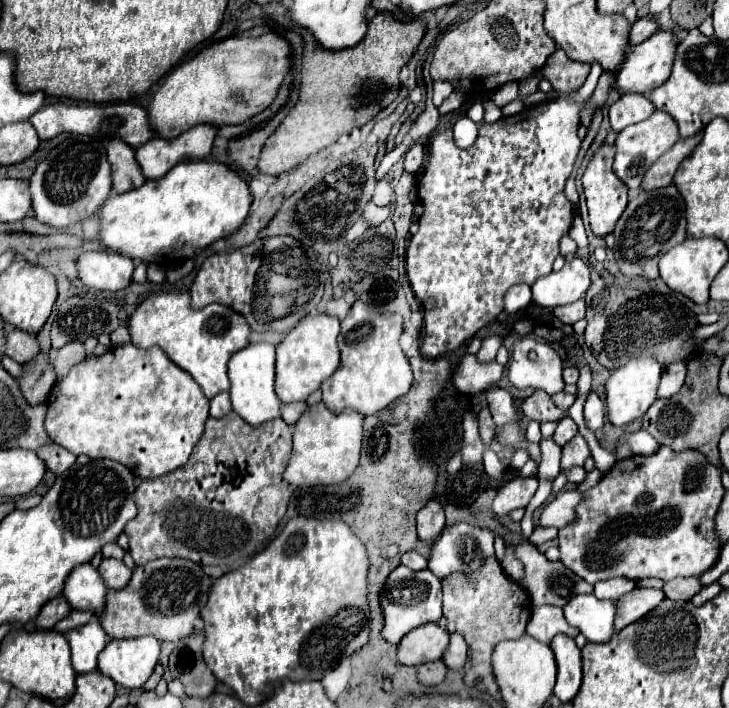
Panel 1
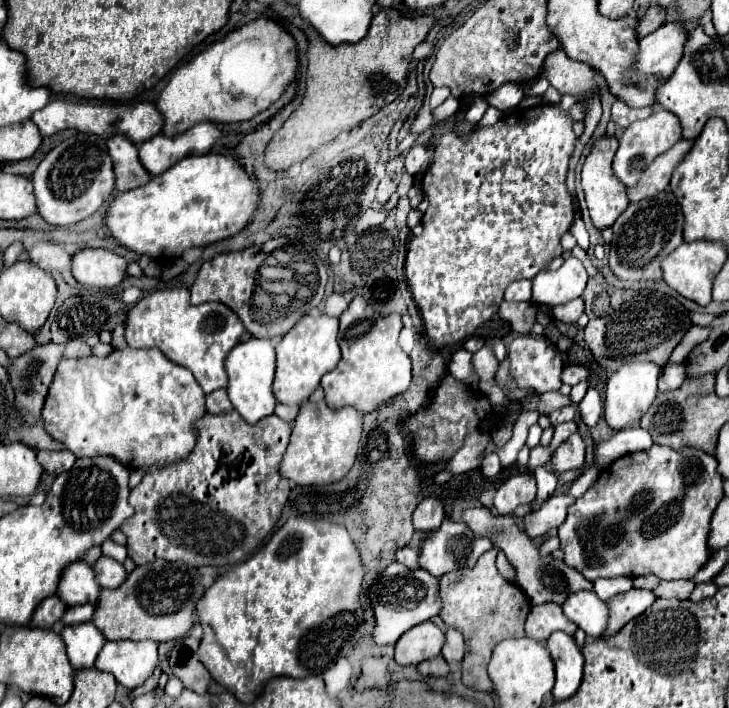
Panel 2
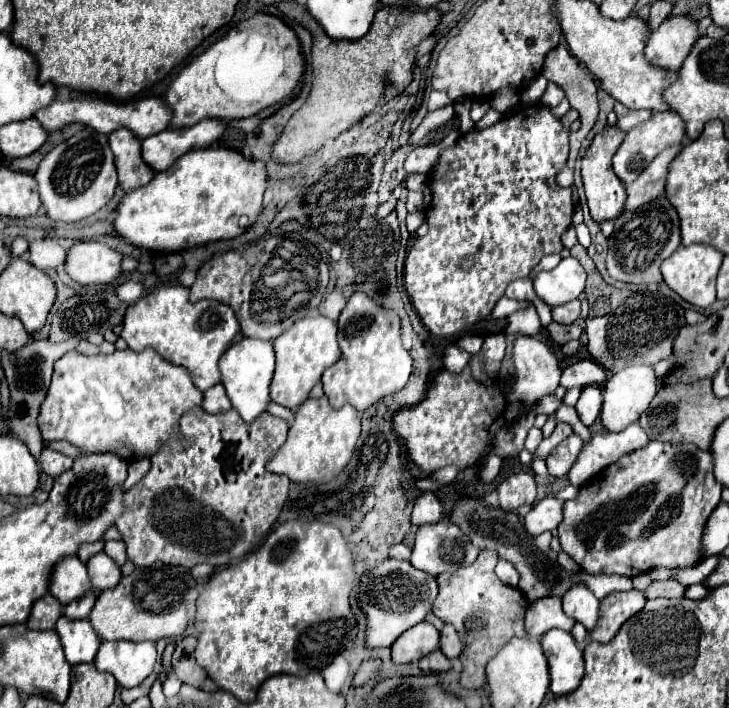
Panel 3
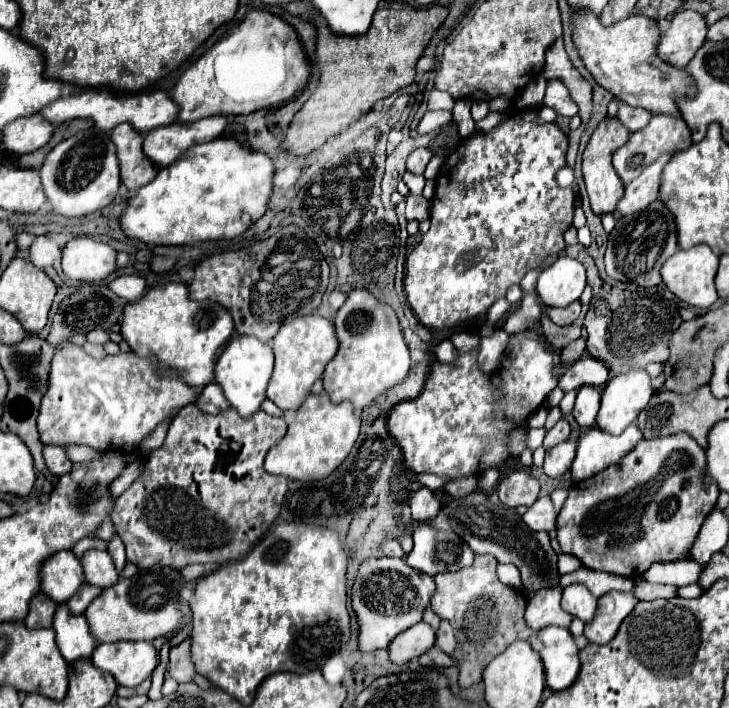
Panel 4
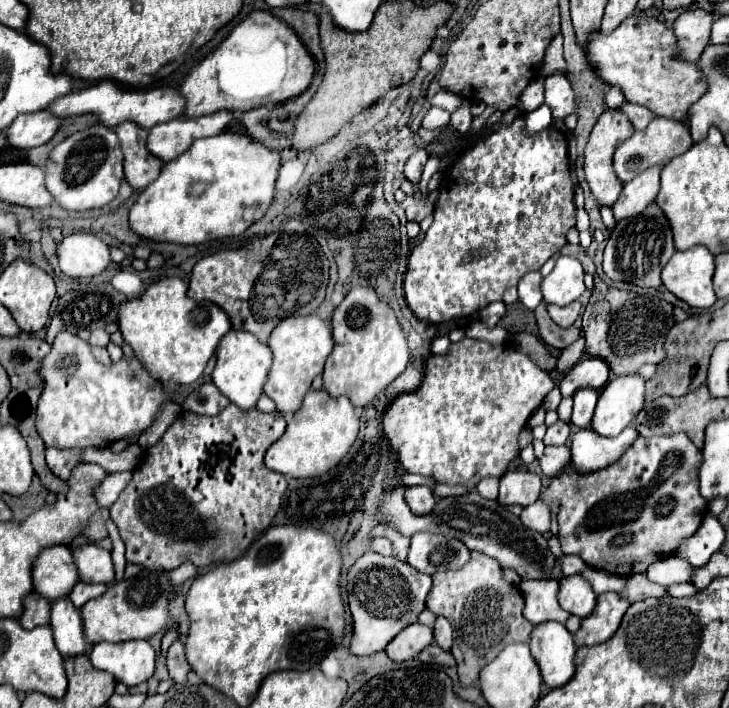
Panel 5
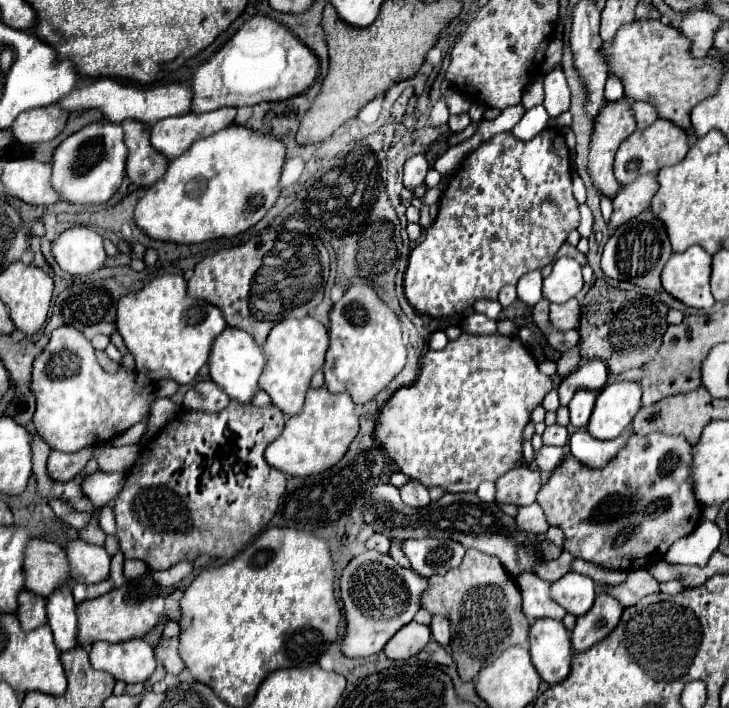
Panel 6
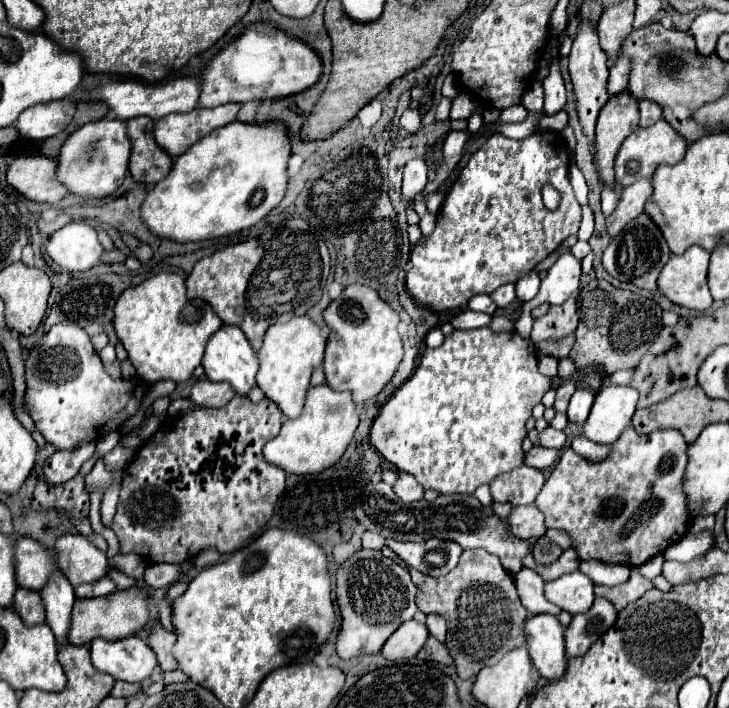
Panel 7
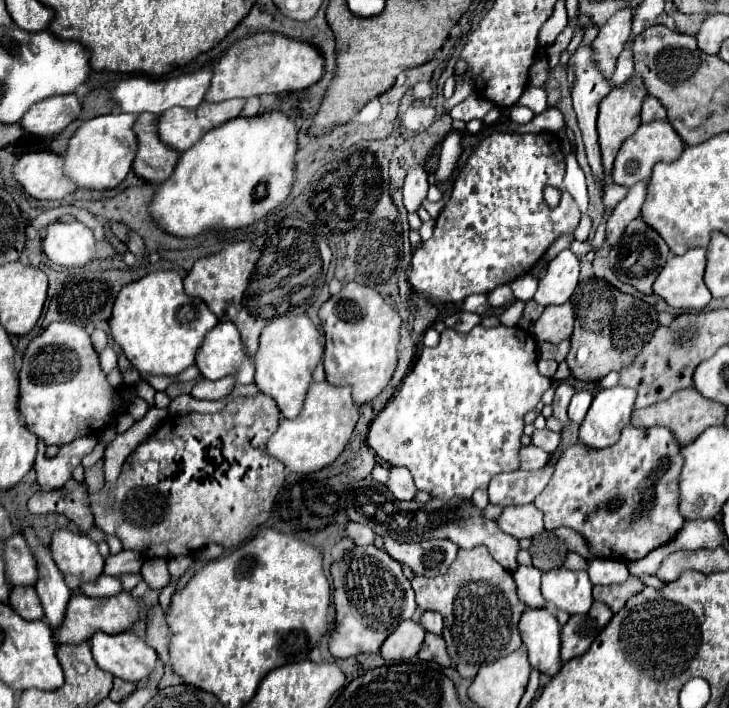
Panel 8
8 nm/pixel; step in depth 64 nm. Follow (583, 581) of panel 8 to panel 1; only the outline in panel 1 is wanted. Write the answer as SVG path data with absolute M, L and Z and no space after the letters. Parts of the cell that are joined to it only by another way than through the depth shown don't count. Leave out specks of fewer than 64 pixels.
M594 594L574 596L564 606L566 622L580 630L588 642L606 644L616 634L614 620L618 612L616 600L598 600Z

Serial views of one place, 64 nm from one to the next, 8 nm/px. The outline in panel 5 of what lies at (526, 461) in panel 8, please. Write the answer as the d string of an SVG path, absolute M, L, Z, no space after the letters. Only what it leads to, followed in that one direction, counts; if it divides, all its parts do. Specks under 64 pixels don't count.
M568 444L562 446L546 446L544 456L540 458L540 468L544 472L544 476L558 476L568 464L572 462L572 452Z

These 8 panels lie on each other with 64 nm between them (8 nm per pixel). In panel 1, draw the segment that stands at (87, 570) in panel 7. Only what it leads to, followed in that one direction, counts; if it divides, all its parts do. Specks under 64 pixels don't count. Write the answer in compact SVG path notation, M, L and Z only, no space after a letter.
M114 558L102 560L98 572L100 576L104 576L104 582L108 584L108 588L116 588L116 590L124 588L132 578L132 570L122 560L114 560Z

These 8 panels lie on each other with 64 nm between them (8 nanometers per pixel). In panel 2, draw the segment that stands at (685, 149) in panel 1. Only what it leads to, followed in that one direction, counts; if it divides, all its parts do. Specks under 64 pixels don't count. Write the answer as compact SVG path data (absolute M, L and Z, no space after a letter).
M680 140L676 142L668 152L660 154L642 174L636 188L628 190L630 202L642 200L644 196L656 196L656 192L662 192L668 188L674 168L684 160L684 156L694 146L694 140Z

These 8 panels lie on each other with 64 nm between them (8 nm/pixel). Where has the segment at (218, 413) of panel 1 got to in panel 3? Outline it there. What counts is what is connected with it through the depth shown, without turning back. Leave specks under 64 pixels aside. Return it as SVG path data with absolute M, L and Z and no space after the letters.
M218 384L216 388L210 388L208 392L204 392L204 402L202 402L202 408L208 412L208 414L218 414L218 412L226 412L232 408L228 396L226 396L226 390L222 384Z

